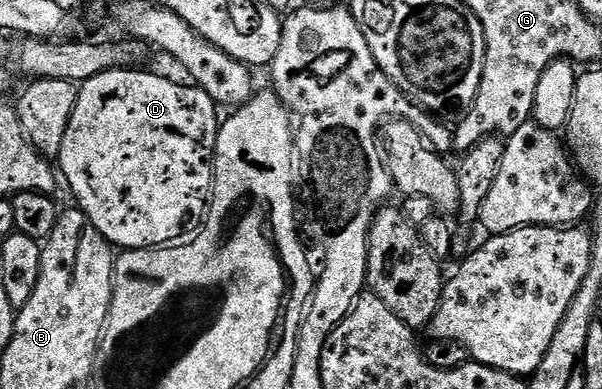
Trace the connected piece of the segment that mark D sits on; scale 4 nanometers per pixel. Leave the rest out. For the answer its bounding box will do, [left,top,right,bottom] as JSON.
[58,68,221,251]

